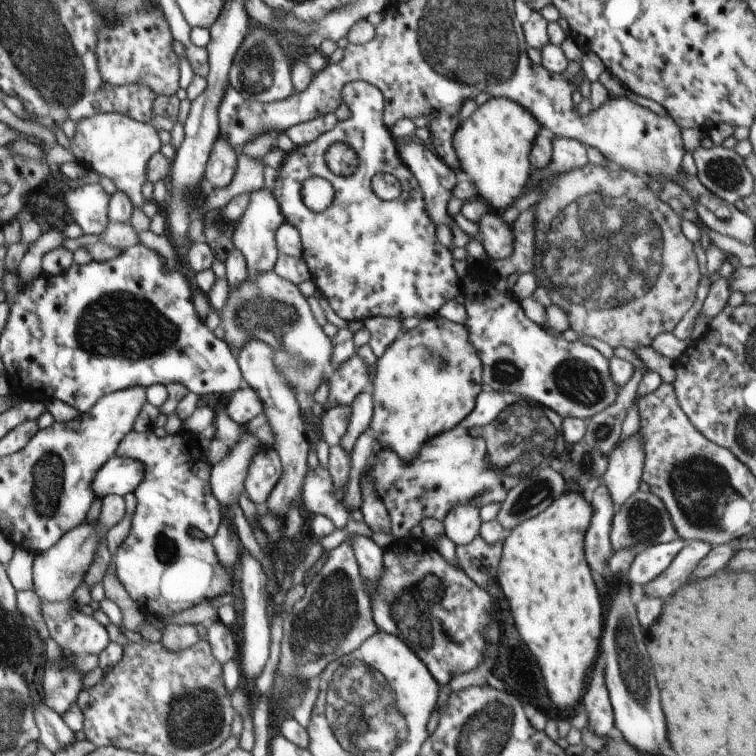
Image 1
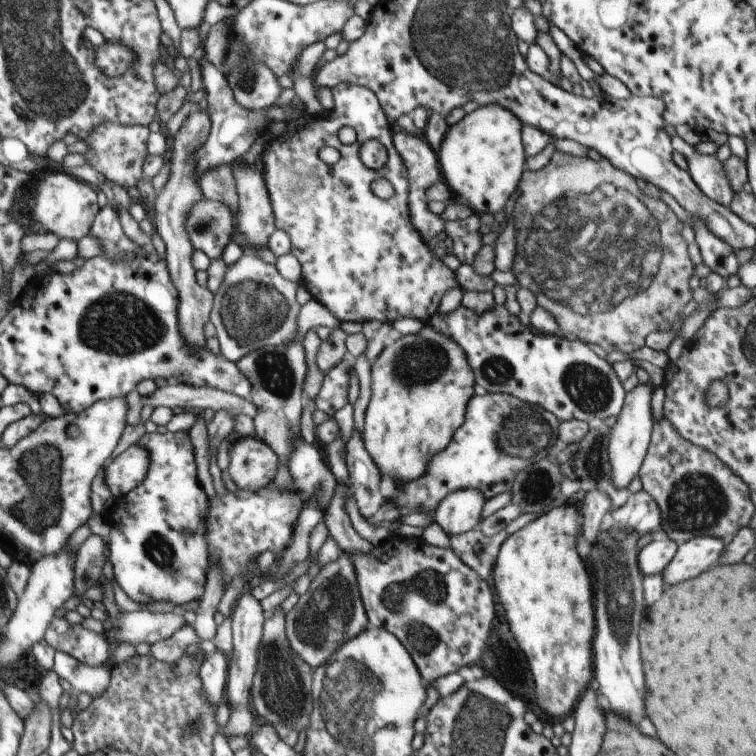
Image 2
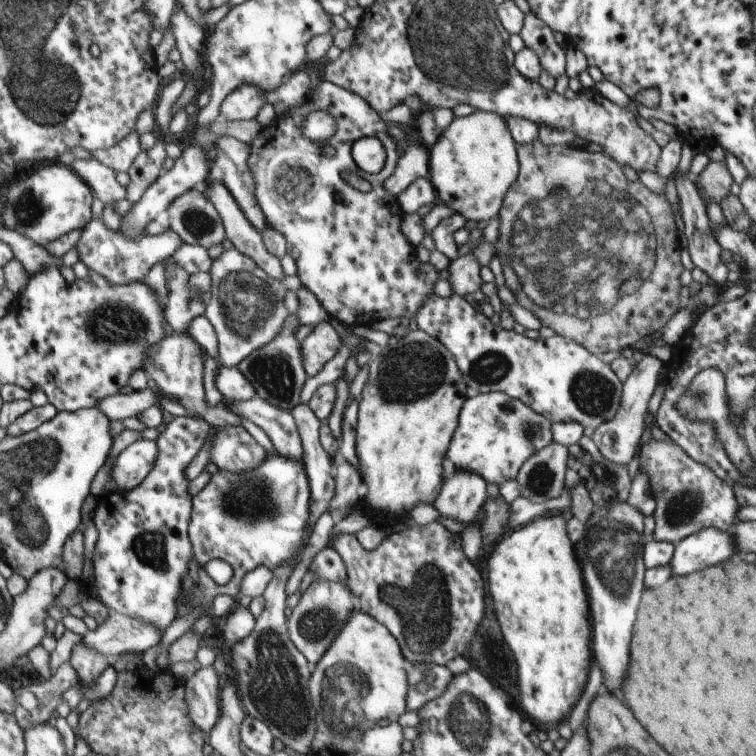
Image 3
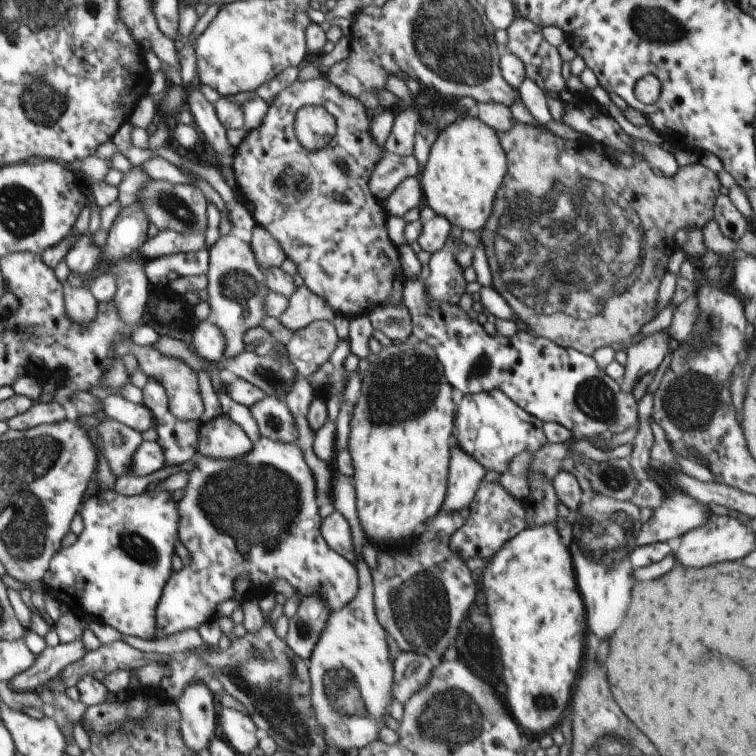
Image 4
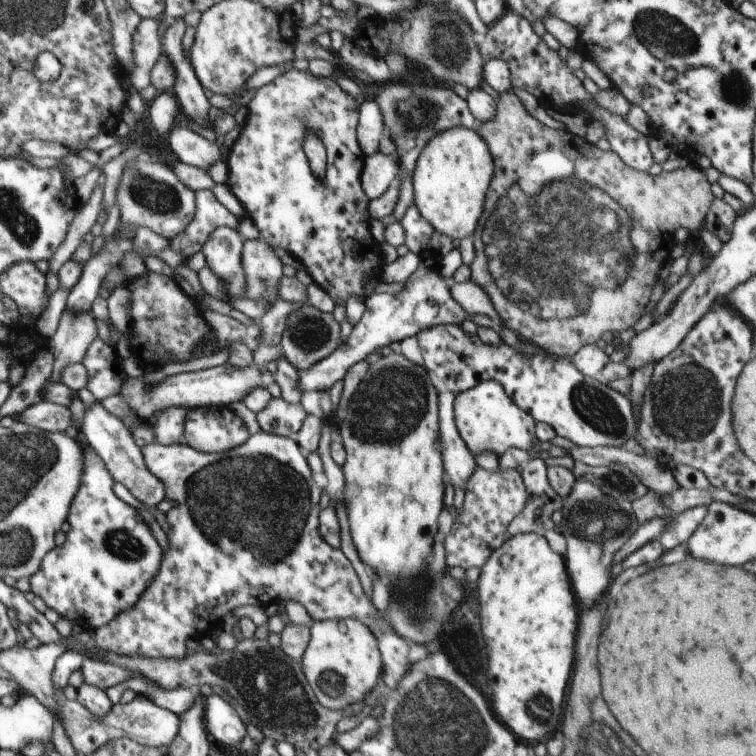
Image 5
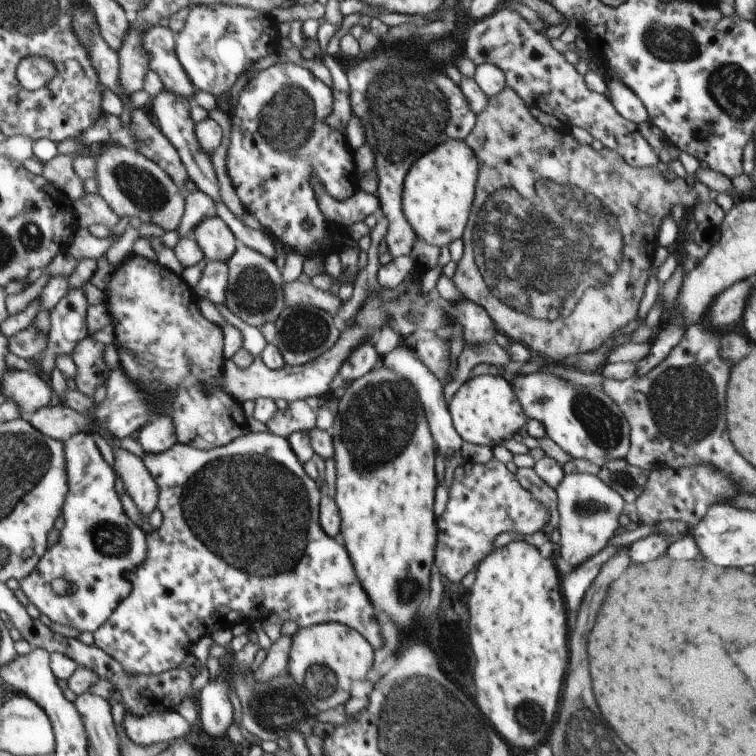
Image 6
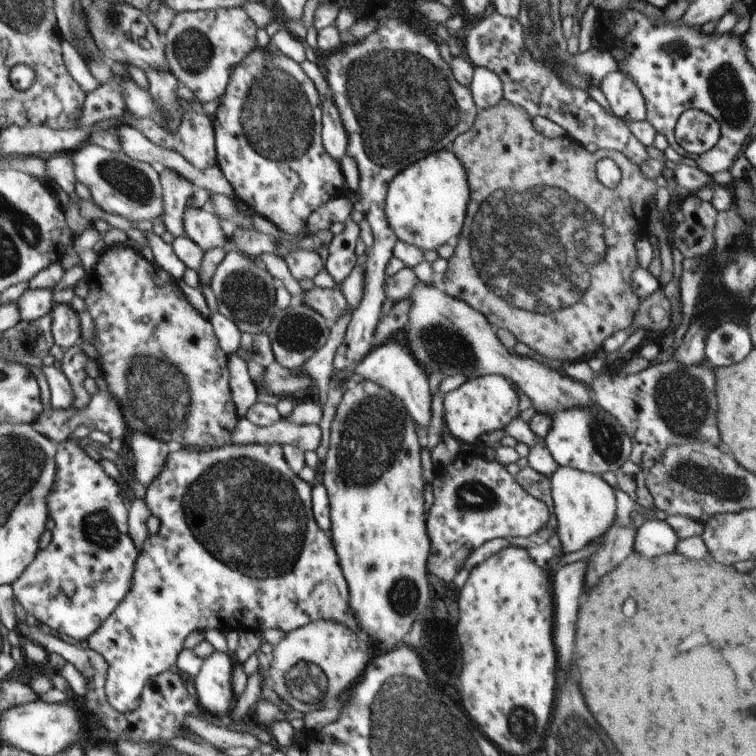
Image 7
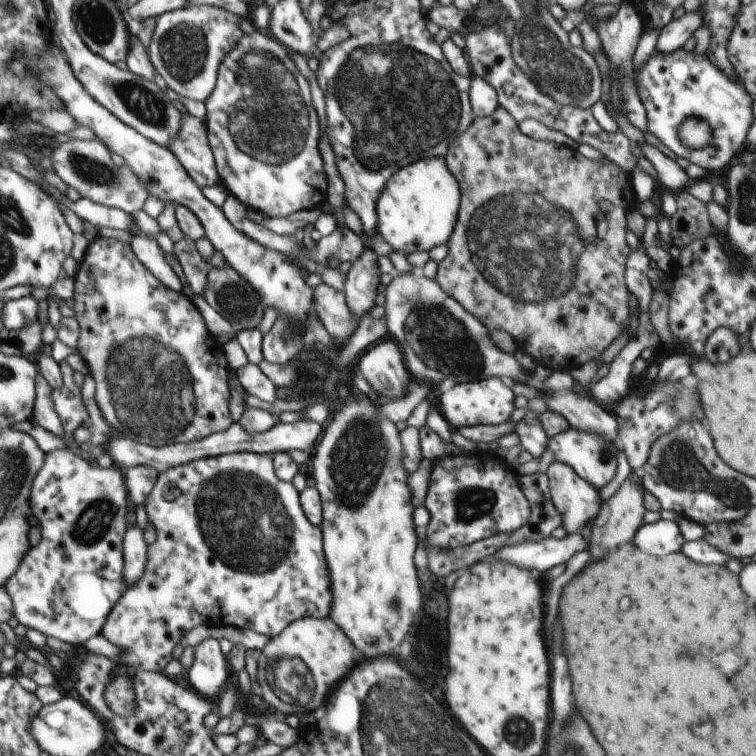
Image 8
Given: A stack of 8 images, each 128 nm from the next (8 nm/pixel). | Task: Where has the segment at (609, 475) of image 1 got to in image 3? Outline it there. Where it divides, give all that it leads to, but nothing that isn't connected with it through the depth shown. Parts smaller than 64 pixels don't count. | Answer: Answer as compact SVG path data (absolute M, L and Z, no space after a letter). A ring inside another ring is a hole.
M644 354L631 375L623 382L620 406L616 416L612 420L603 422L591 437L603 456L610 462L626 467L630 460L636 456L636 452L639 452L640 438L642 438L645 429L644 418L648 412L648 402L659 383L658 371L663 366L664 363L658 358Z

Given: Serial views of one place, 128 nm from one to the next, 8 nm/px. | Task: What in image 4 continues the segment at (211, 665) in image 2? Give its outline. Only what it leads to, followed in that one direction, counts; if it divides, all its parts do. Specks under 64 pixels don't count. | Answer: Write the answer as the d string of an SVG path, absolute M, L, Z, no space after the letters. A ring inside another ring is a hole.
M200 678L188 684L175 703L182 713L180 726L184 742L198 755L198 750L211 744L216 732L214 696Z

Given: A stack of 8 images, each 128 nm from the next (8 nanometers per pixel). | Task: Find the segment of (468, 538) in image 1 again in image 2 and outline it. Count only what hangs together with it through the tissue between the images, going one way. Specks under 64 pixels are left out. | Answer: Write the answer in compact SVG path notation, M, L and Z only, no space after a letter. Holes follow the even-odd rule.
M460 489L439 502L432 518L448 535L459 535L478 528L485 501L479 490Z

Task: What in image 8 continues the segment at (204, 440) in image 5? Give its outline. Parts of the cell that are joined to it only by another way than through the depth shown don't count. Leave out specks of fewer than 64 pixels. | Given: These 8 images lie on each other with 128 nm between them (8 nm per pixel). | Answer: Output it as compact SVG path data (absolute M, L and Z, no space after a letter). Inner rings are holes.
M101 237L89 243L89 247L84 254L77 257L79 259L78 268L74 275L75 292L73 298L75 305L75 318L79 322L79 339L77 349L89 368L90 375L96 383L95 399L104 418L111 424L116 435L127 439L149 444L153 447L163 447L174 443L191 443L199 441L214 433L219 433L230 428L233 418L228 410L228 400L230 400L230 388L228 388L228 363L224 352L223 344L208 330L204 317L196 310L196 306L186 298L165 284L162 284L143 264L138 260L134 251L128 244L118 242L118 240Z

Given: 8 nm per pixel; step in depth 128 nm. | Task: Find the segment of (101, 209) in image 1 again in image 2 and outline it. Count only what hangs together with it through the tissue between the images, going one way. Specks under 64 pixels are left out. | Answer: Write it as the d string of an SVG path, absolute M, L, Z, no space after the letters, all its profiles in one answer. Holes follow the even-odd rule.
M64 171L38 178L38 183L38 194L35 195L34 207L30 211L34 223L37 221L42 224L48 233L53 233L58 238L76 240L86 238L101 209L94 188L84 184L84 181L78 182L76 178L64 174Z

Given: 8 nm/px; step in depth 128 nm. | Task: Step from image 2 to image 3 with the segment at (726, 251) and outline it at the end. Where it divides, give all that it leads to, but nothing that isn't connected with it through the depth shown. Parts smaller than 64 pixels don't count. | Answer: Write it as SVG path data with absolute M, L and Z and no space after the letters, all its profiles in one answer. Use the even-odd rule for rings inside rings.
M690 174L680 176L676 180L679 194L684 230L688 239L688 249L691 259L696 267L703 270L715 285L726 287L728 285L728 266L720 257L722 247L718 244L715 234L712 232L709 216L707 215L707 204L701 199L697 186L694 184Z

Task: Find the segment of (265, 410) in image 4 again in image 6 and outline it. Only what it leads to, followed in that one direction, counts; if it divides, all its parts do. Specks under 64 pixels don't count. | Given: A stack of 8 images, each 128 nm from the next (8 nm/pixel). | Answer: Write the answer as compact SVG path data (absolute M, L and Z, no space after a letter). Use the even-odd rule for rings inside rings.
M295 400L286 409L277 409L265 425L272 434L288 438L293 432L312 430L316 426L316 414L305 400Z

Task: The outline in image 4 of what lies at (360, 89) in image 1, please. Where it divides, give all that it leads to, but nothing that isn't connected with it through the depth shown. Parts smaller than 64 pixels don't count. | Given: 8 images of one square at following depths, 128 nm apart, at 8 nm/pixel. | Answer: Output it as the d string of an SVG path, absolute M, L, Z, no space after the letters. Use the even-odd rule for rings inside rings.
M322 75L315 79L305 80L302 82L299 78L294 81L287 89L282 90L269 105L269 110L259 127L248 132L244 140L237 146L233 158L233 169L237 178L237 185L241 190L240 200L250 212L251 216L258 225L264 227L284 249L286 256L297 266L297 272L300 273L304 285L306 285L314 294L320 295L335 312L336 315L341 314L349 320L360 315L368 315L369 312L378 305L391 304L400 305L402 302L404 288L404 273L400 266L400 256L398 255L398 247L390 240L388 230L386 229L386 219L388 217L387 210L383 207L382 200L377 199L369 189L369 180L372 176L376 165L385 157L386 150L383 146L379 146L368 134L370 121L372 116L367 115L366 108L361 103L360 98L350 96L348 93L342 92L334 83L331 83L326 76ZM306 105L323 106L337 120L337 133L327 144L326 149L320 151L309 151L304 148L300 141L296 138L295 133L295 116L298 110ZM338 160L344 160L348 167L348 174L344 174Z

